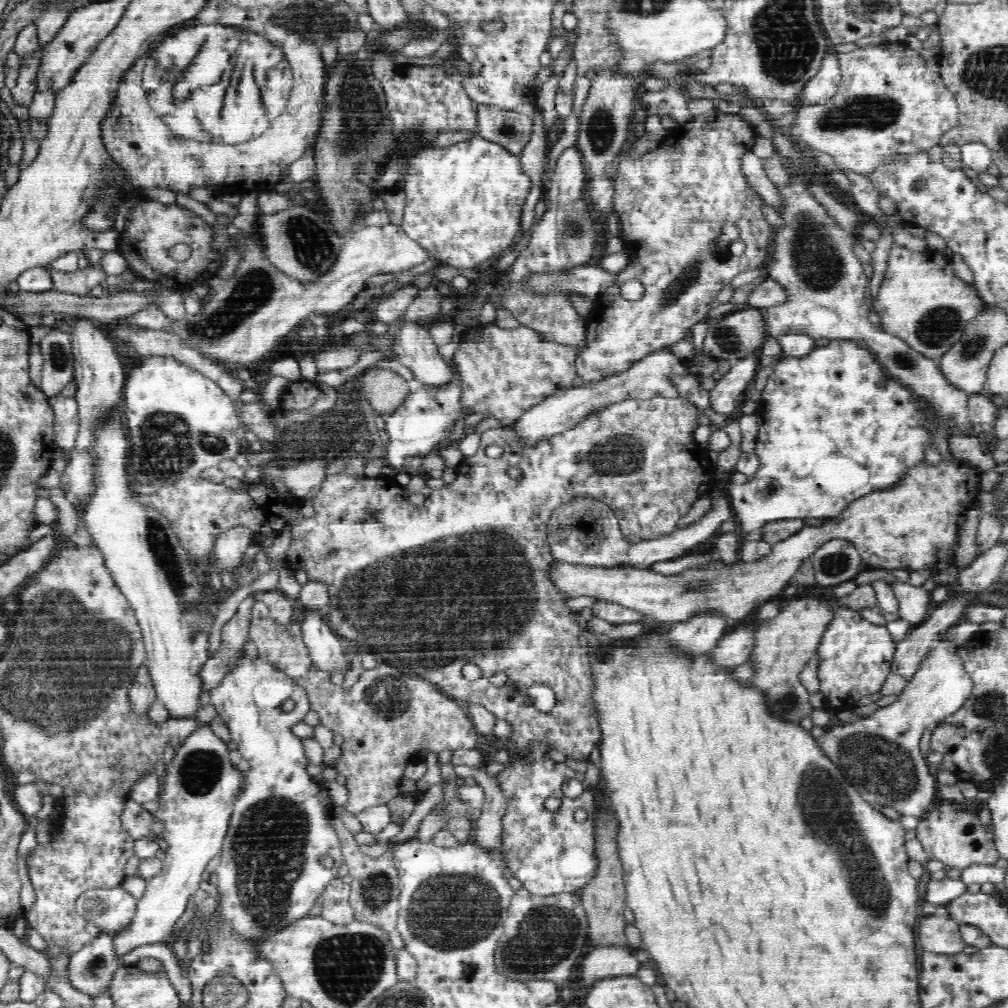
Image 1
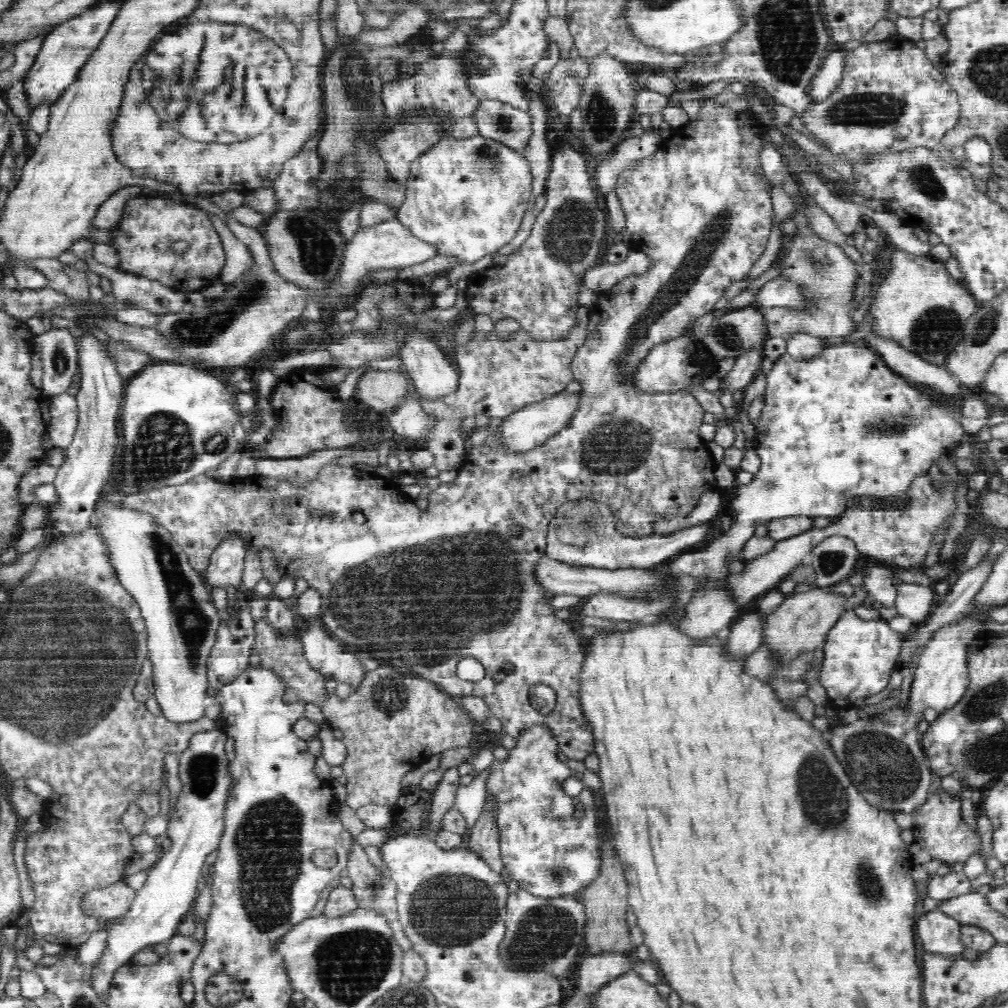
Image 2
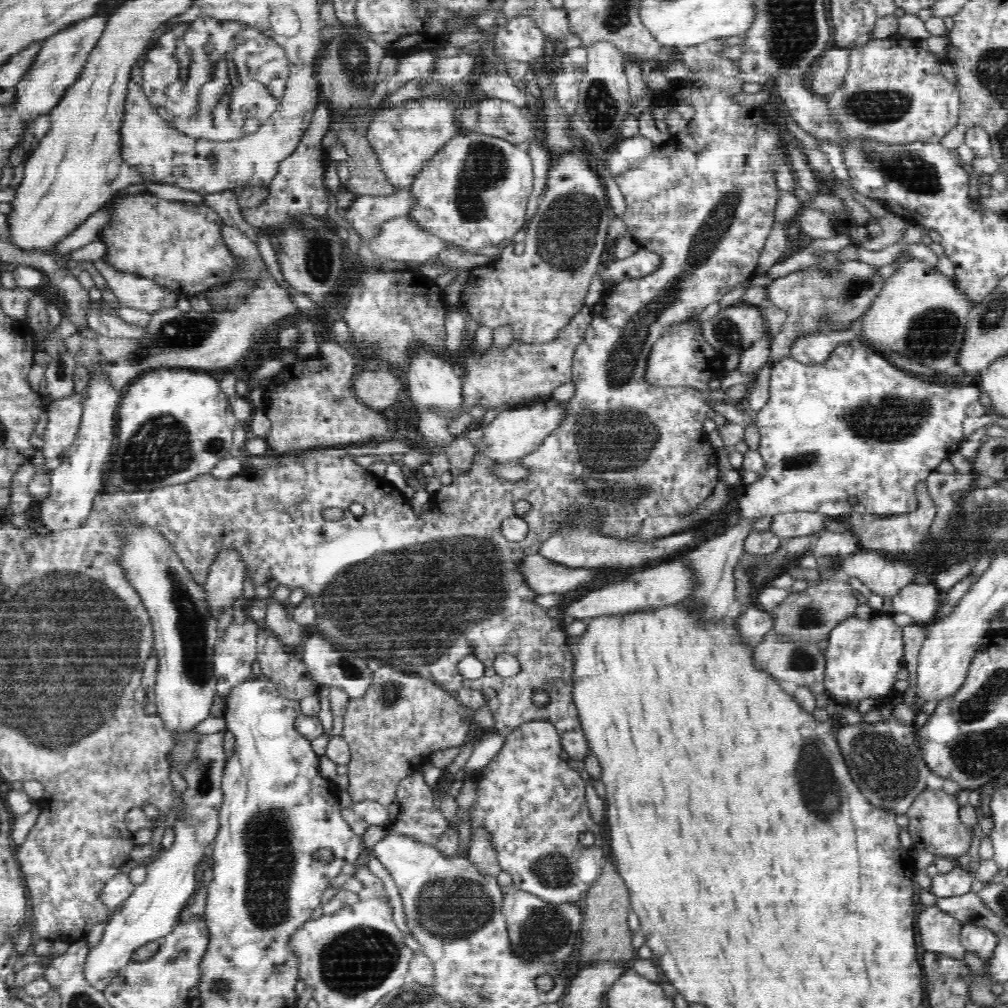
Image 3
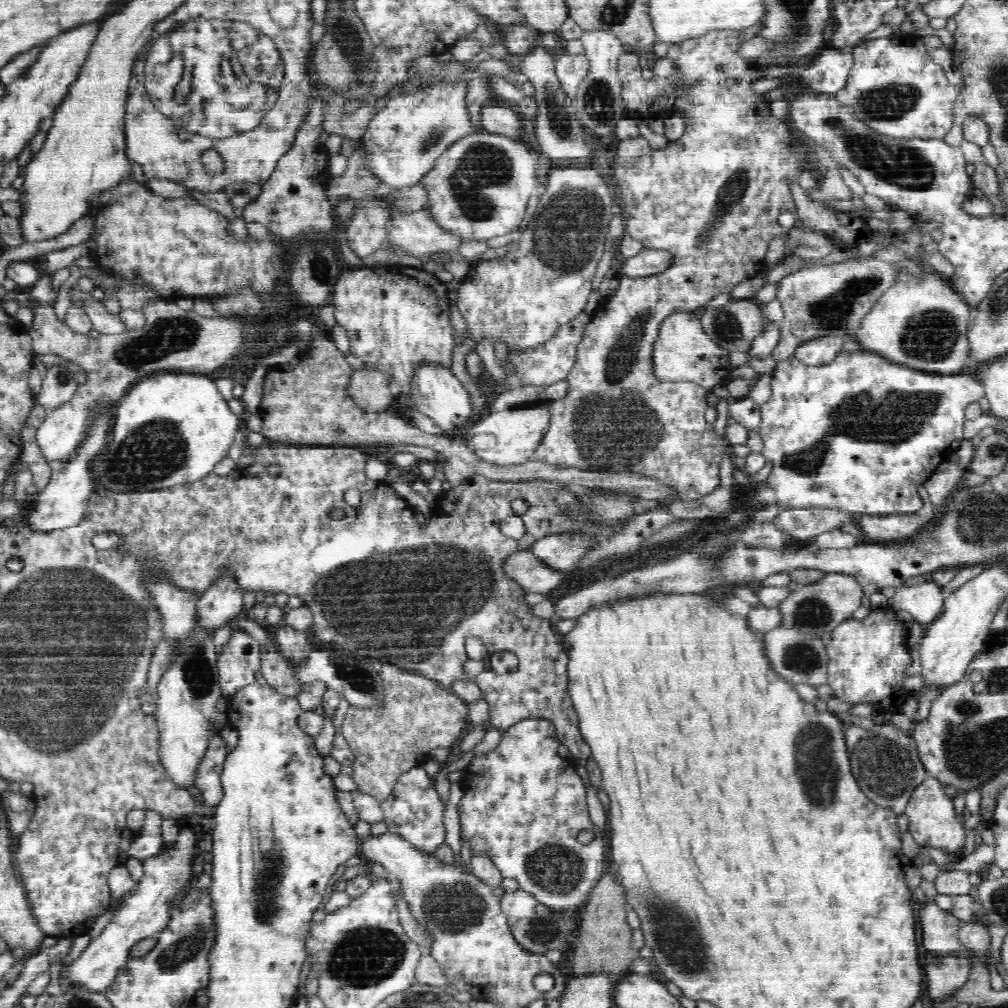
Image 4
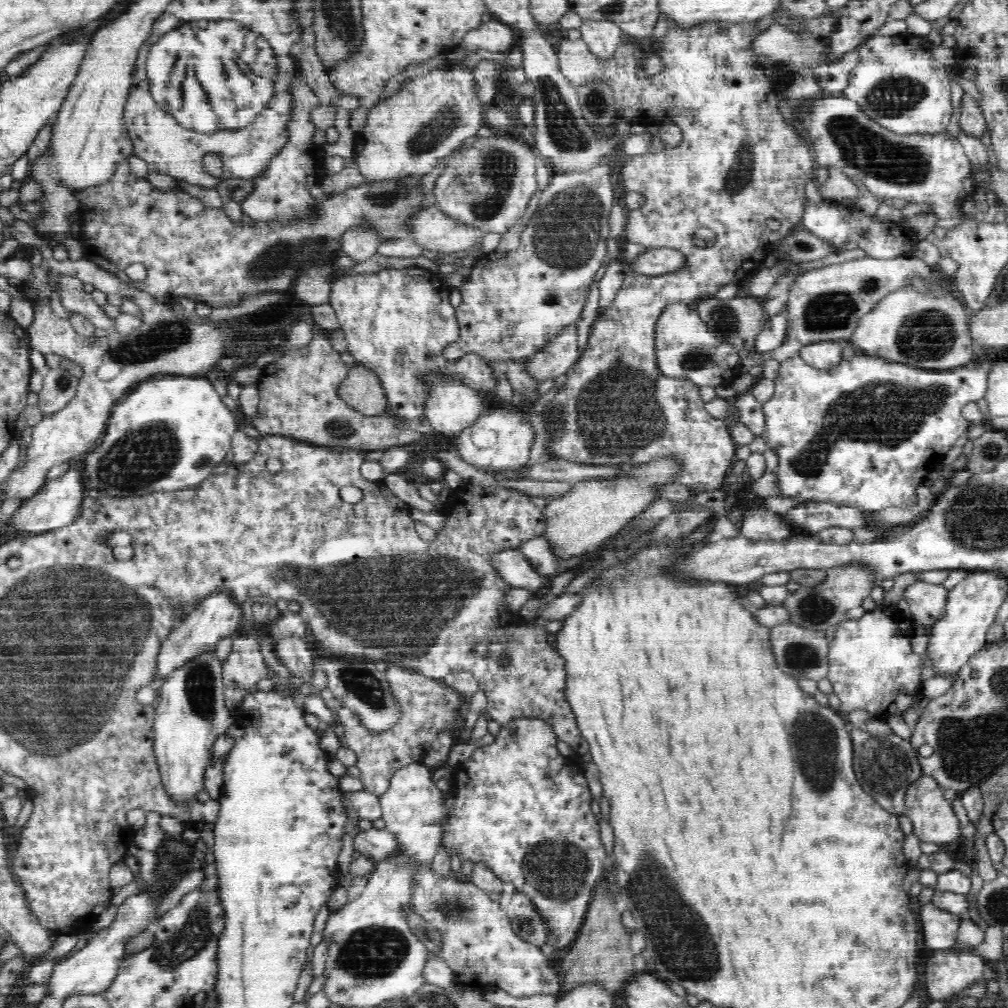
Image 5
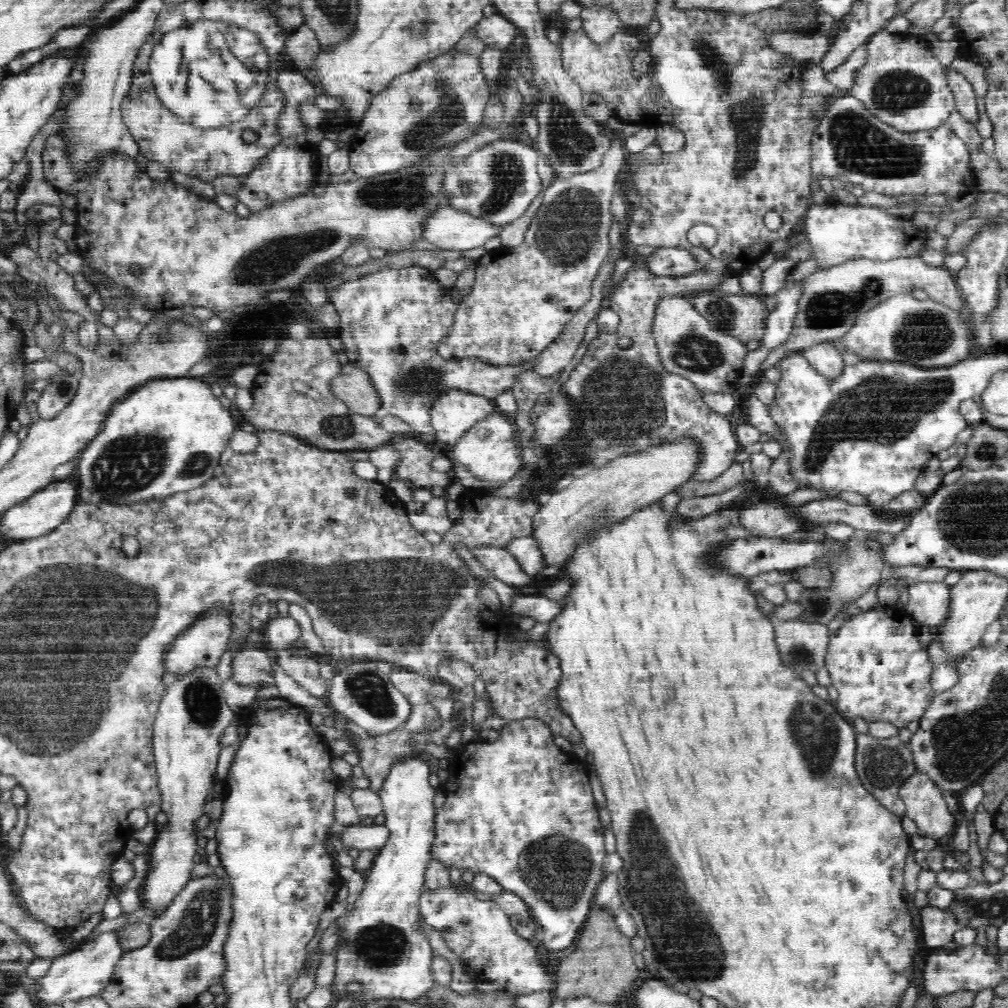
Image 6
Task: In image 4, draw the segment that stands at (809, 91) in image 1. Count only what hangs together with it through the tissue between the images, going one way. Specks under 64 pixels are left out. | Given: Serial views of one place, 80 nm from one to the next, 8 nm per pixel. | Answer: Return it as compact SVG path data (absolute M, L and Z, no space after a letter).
M824 49L805 65L796 66L793 74L808 84L811 92L834 96L845 87L853 63L850 50Z

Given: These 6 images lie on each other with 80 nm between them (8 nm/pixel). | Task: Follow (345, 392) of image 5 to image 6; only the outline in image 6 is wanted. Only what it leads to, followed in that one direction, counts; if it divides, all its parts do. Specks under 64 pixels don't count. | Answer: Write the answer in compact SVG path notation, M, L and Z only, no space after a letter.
M350 362L342 366L340 374L332 379L330 390L355 413L369 417L382 413L378 391L371 382L370 375Z

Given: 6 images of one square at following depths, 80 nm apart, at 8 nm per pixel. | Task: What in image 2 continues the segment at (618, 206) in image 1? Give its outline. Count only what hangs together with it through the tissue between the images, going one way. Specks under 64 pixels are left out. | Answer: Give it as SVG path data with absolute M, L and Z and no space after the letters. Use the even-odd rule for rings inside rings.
M702 98L702 103L698 118L694 122L672 130L670 136L662 138L658 146L658 150L647 156L646 158L637 160L632 166L624 169L617 178L615 193L620 201L620 206L626 217L626 230L630 241L627 245L631 251L643 252L652 262L652 266L646 272L637 275L624 277L620 282L611 286L607 291L599 291L598 299L595 305L590 307L590 316L588 321L588 332L586 333L585 343L578 348L576 356L571 364L573 377L581 384L582 389L579 392L578 410L571 417L570 422L555 434L550 436L544 444L537 446L535 449L519 452L517 455L514 451L506 450L506 447L499 446L498 434L490 433L483 443L473 446L470 453L464 456L462 466L457 469L458 477L449 484L442 484L437 490L432 490L428 499L428 508L419 510L414 502L406 500L406 495L402 496L400 502L400 488L394 480L388 479L386 482L380 480L380 475L374 472L360 472L358 468L350 468L350 464L338 464L338 460L332 460L318 476L315 482L303 483L302 485L290 485L288 482L276 481L276 479L266 478L266 476L236 476L236 480L224 482L220 480L210 480L206 476L196 476L194 480L190 480L185 484L178 486L166 486L164 488L151 489L141 492L130 492L130 495L122 492L116 492L114 495L103 497L103 503L118 504L120 508L126 508L134 512L143 512L150 514L159 523L160 526L166 528L175 542L182 547L182 551L186 553L186 558L194 572L198 576L202 576L202 572L206 572L206 567L210 564L211 556L216 547L225 542L225 540L238 538L243 540L246 545L246 552L254 552L254 556L258 556L258 560L262 560L262 548L270 548L270 556L274 556L274 568L281 572L281 577L290 577L296 579L306 579L308 586L314 588L322 598L321 614L319 622L329 635L334 639L338 639L342 646L350 644L350 648L354 648L354 652L360 656L369 656L378 660L382 658L380 666L375 670L367 671L366 677L357 686L349 697L340 699L336 697L336 693L328 694L326 690L326 678L322 673L315 671L308 663L306 655L304 655L304 647L302 641L294 631L284 635L278 629L270 625L266 619L255 621L255 647L261 658L261 665L271 670L278 678L282 679L284 686L284 696L288 701L306 701L310 704L316 704L321 708L324 714L324 722L327 721L332 727L339 728L344 735L344 745L347 749L347 758L341 764L344 776L347 777L347 798L345 803L352 808L358 810L364 804L379 804L382 806L393 805L402 792L402 778L415 770L421 764L424 764L432 756L432 754L440 754L446 750L456 747L469 747L474 738L472 728L474 728L474 720L470 714L460 705L459 698L462 696L479 696L487 703L489 711L502 723L503 734L518 739L519 733L523 729L530 728L534 724L545 724L545 728L549 728L553 732L554 737L558 738L559 751L568 756L572 760L583 760L589 754L594 752L594 736L591 734L590 723L586 722L586 717L582 714L582 707L578 700L579 696L579 673L582 672L583 656L582 644L584 638L576 628L575 623L568 623L556 616L556 609L551 606L551 599L554 595L543 592L542 587L538 586L538 581L534 578L534 564L538 564L538 560L545 556L547 534L550 522L554 520L557 510L569 501L594 500L602 502L615 517L615 527L623 536L632 538L643 538L654 534L654 524L662 522L662 520L672 520L676 516L686 517L694 507L697 506L703 494L710 491L717 491L717 480L714 476L716 468L718 468L718 460L714 460L714 456L710 454L710 448L707 447L707 439L701 437L699 428L702 426L702 418L706 413L692 393L685 389L676 390L676 392L641 392L636 387L634 379L636 379L637 368L640 367L645 356L658 344L666 342L666 340L674 340L686 332L686 328L690 328L695 320L702 315L708 314L715 309L718 299L722 298L723 292L732 284L743 280L743 276L747 275L752 266L758 262L766 244L768 244L768 236L773 228L773 206L771 203L769 188L772 186L766 180L763 168L759 161L759 152L763 147L766 138L764 134L754 134L752 128L744 128L744 120L750 118L750 110L742 110L742 114L736 114L734 110L728 110L727 106L722 106L717 102L712 102L709 98ZM493 447L496 447L494 450ZM514 472L520 472L522 478L516 480L512 477ZM359 510L359 513L355 512ZM318 512L329 512L328 515L318 516ZM511 526L520 526L522 532L520 537L511 537ZM466 624L466 626L462 626ZM470 624L470 626L468 626ZM472 640L472 642L470 642ZM452 656L472 657L479 660L485 670L485 677L488 680L488 686L484 686L484 679L476 682L474 688L437 688L431 680L438 678L434 676L434 670L438 664L448 664L448 660L452 660ZM506 664L511 664L511 669L507 672L504 682L492 682L492 676L502 670ZM402 672L402 674L400 674ZM420 672L432 672L432 674L420 674ZM535 684L546 684L551 686L556 694L556 704L554 709L547 715L541 714L530 705L528 698L528 690Z

